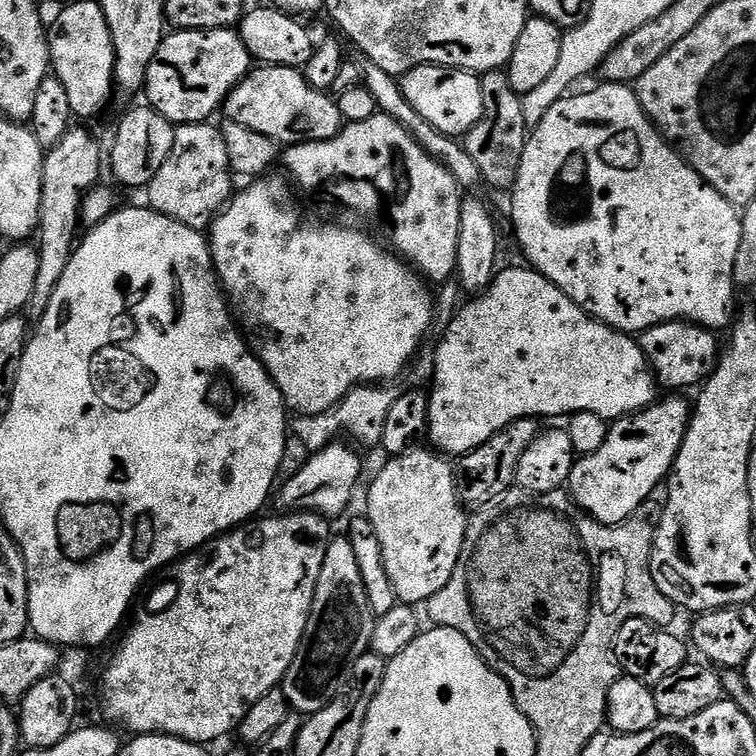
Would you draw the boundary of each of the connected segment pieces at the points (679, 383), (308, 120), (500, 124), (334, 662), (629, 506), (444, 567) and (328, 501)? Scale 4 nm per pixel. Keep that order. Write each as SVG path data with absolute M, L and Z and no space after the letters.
M673 320L670 324L659 324L639 333L638 343L644 357L652 367L652 375L668 390L692 388L703 385L716 370L716 362L722 355L722 344L716 341L717 333L699 324L689 324L683 320Z
M257 67L231 92L228 101L224 103L222 112L223 115L228 115L226 117L229 121L265 135L266 138L272 139L279 146L305 144L306 142L326 142L338 135L346 123L340 113L339 103L328 92L319 92L310 86L303 71L298 68Z
M507 71L483 73L482 118L471 128L462 143L478 165L481 181L492 188L511 190L516 187L518 170L522 162L524 147L530 135L526 118L522 114L522 98L510 86Z
M337 535L328 542L308 625L298 654L282 681L289 709L309 717L335 700L349 679L356 657L369 651L375 625L376 616L370 606L362 570L358 568L354 546L347 535Z
M672 394L669 400L657 399L656 403L648 408L636 412L632 416L623 416L609 427L606 442L594 454L580 456L567 482L576 505L583 508L591 519L600 524L622 524L635 516L642 505L653 499L652 491L667 481L672 464L676 460L678 450L688 433L688 421L690 419L690 404L679 400L679 395Z
M417 450L405 456L391 457L387 463L368 488L366 515L374 526L374 534L378 534L378 542L382 542L382 558L386 562L386 572L390 574L390 584L394 586L397 601L424 606L461 567L460 555L464 552L464 539L468 536L469 513L460 503L453 465L448 465L451 463L441 453Z
M344 446L325 448L323 452L309 455L306 466L302 466L302 470L294 478L283 481L280 504L284 508L281 509L288 512L314 512L325 518L340 516L347 510L348 503L360 484L360 471L363 470L364 464L355 452L355 447L340 447Z

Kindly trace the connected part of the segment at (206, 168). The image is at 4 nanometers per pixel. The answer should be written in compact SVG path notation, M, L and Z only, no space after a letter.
M212 122L179 125L174 134L170 158L166 158L166 166L158 170L146 189L147 203L155 212L201 230L211 229L234 195L234 173L224 133L214 125Z

